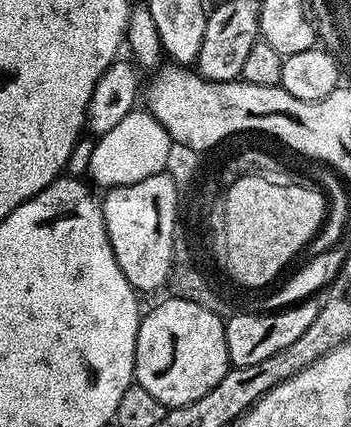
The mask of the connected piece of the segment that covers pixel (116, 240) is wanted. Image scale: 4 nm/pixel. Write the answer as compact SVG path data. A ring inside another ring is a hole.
M158 174L140 180L137 184L113 186L102 202L101 208L105 211L105 228L109 231L109 244L113 247L113 256L117 259L120 275L125 277L131 270L131 266L139 266L139 260L143 256L143 240L155 242L155 224L159 224L155 218L155 201L161 198L161 202L171 202L171 212L179 212L179 194L177 184L169 177L169 174Z

